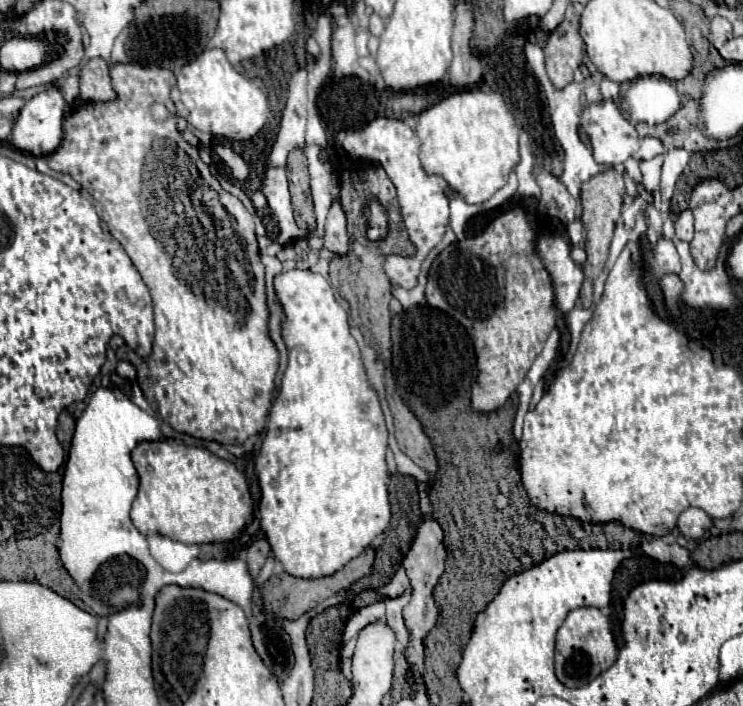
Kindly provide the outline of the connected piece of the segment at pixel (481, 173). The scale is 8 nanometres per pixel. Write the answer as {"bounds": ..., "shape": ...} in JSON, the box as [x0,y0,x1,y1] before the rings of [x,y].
{"bounds":[417,87,519,203],"shape":[[[475,87],[475,89],[465,89],[465,91],[461,91],[461,93],[455,93],[455,95],[447,97],[447,99],[443,99],[441,103],[437,103],[437,105],[432,105],[425,109],[425,111],[419,115],[419,121],[417,121],[417,137],[419,137],[419,141],[421,141],[421,155],[419,155],[419,157],[421,157],[423,169],[425,169],[427,173],[431,173],[431,175],[443,177],[443,179],[449,183],[449,187],[451,187],[453,191],[457,191],[457,193],[465,199],[465,203],[485,203],[487,199],[491,199],[491,195],[493,195],[495,191],[499,191],[499,189],[507,183],[507,177],[509,177],[511,169],[519,163],[519,129],[517,129],[517,125],[515,125],[513,115],[509,113],[509,109],[507,109],[507,105],[505,105],[505,101],[503,101],[503,97],[501,97],[499,93],[483,91],[483,89],[479,89],[479,87]]]}

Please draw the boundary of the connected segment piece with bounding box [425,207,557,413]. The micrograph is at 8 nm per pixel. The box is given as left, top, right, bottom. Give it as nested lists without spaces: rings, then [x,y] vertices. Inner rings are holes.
[[[521,207],[509,209],[499,217],[495,217],[481,235],[445,247],[437,257],[437,267],[433,267],[433,273],[429,273],[425,285],[425,299],[429,305],[461,321],[461,325],[467,329],[473,341],[479,375],[477,375],[477,389],[471,391],[471,409],[477,413],[491,413],[501,409],[503,403],[509,399],[509,395],[523,381],[535,357],[541,353],[551,329],[555,327],[555,313],[557,313],[553,301],[555,299],[553,285],[547,269],[541,265],[537,257],[535,233],[527,223],[525,211]],[[523,275],[525,275],[525,313],[521,307],[523,303],[519,303],[523,297],[509,295],[509,289],[513,287],[517,289],[515,279],[523,281]]]

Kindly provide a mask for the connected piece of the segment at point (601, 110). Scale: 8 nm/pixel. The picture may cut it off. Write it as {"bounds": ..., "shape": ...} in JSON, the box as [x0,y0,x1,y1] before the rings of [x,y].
{"bounds":[581,101,639,165],"shape":[[[613,101],[587,105],[581,115],[581,127],[589,133],[595,161],[601,165],[625,163],[639,149],[635,127],[621,115]]]}

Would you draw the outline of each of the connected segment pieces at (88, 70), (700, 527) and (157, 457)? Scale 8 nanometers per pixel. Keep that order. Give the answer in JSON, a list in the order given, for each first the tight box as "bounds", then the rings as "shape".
[{"bounds":[79,57,115,101],"shape":[[[99,57],[83,63],[79,71],[79,97],[83,101],[109,101],[115,97],[107,63]]]},{"bounds":[677,509,713,539],"shape":[[[685,509],[681,515],[679,515],[679,523],[677,523],[677,529],[679,533],[685,537],[685,539],[701,539],[703,533],[713,525],[711,517],[701,511],[701,509]]]},{"bounds":[131,439,253,545],"shape":[[[181,439],[141,441],[133,449],[131,459],[139,473],[139,493],[131,507],[131,519],[143,535],[161,533],[173,537],[175,541],[185,541],[187,545],[229,541],[239,533],[239,529],[251,517],[253,499],[243,473],[239,473],[231,461],[221,459],[207,449],[185,445]]]}]

